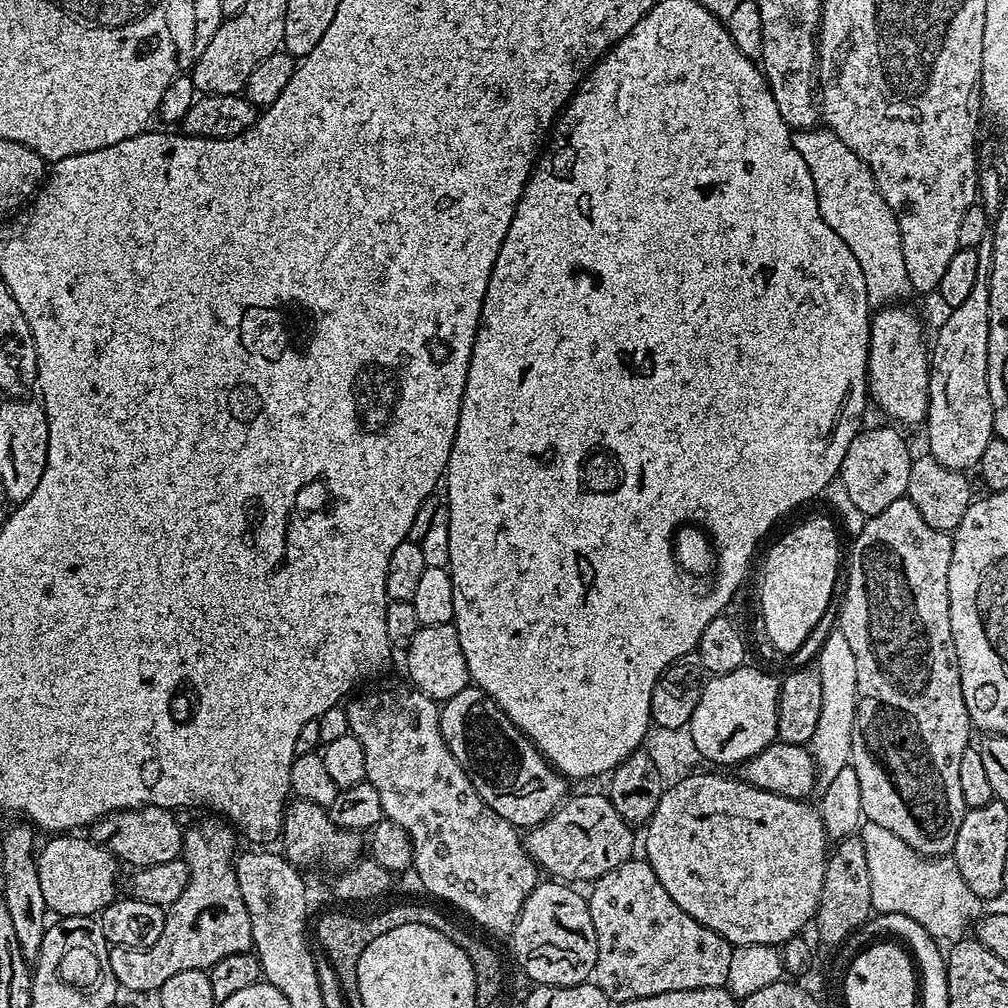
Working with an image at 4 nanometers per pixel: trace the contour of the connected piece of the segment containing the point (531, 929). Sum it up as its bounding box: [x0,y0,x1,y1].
[510,882,598,985]

